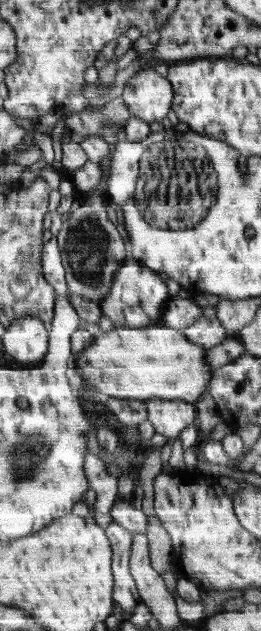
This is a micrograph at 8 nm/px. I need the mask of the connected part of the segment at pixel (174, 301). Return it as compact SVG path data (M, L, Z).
M172 296L165 305L161 325L181 330L189 328L203 317L203 309L191 297L187 299Z

